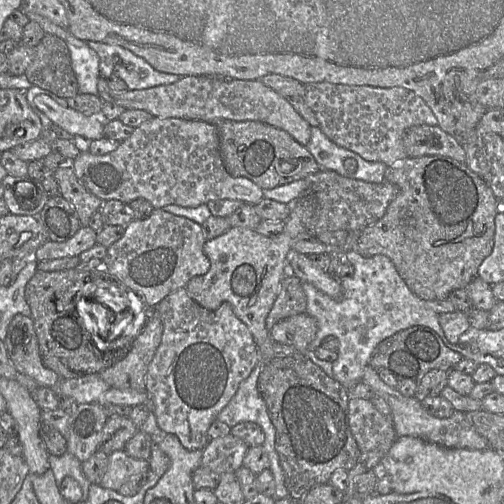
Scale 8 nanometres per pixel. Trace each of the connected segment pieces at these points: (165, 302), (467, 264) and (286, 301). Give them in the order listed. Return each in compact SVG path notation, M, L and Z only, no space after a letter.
M184 287L179 288L165 296L155 307L150 308L149 312L150 315L156 314L162 322L161 341L155 351L155 354L148 366L148 370L145 375L146 392L149 396L149 399L154 403L155 406L154 415L156 417L157 425L164 433L176 435L181 445L185 449L202 450L209 441L207 431L210 425L216 420L220 411L235 395L240 383L245 380L253 368L261 362L261 354L259 353L259 350L247 326L235 316L231 306L228 303L222 303L216 310L205 309L189 297Z
M442 155L407 157L403 161L387 167L385 181L396 185L399 189L398 194L389 204L384 216L380 220L373 225L365 227L356 234L356 251L364 257L372 257L375 255L387 256L393 262L398 274L408 288L422 300L446 299L452 291L465 289L477 276L478 268L482 261L492 252L495 234L495 216L501 210L501 200L495 197L489 185L465 163Z
M288 273L281 281L279 293L266 317L266 328L270 331L275 323L305 312L306 296L302 288L302 281Z

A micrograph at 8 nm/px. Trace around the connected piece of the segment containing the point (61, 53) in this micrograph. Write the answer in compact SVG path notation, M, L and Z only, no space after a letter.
M46 33L35 47L32 62L25 71L28 81L62 98L79 94L66 41Z

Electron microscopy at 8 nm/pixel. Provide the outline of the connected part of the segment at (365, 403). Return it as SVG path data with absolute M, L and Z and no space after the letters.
M349 399L349 425L361 453L384 452L386 455L398 436L391 417L381 414L368 399Z

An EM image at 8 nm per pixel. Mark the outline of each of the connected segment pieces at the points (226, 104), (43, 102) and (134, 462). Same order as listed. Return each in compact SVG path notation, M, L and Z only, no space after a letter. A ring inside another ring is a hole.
M184 76L181 77L178 81L172 83L172 84L166 84L166 85L159 85L154 86L151 88L141 89L141 90L125 90L125 91L114 91L112 90L108 84L107 79L100 77L98 80L98 94L97 94L102 101L111 102L113 104L122 106L125 109L139 109L149 112L153 117L158 118L180 118L180 119L186 119L186 120L201 120L205 121L210 124L216 124L223 120L232 120L232 121L246 121L246 120L252 120L252 121L260 121L263 123L266 123L268 125L274 126L276 128L282 129L289 133L298 143L306 146L311 138L311 127L307 123L305 119L301 117L301 115L292 107L292 105L283 98L280 94L275 92L270 87L266 86L263 82L258 80L239 80L239 79L230 79L230 78L223 78L223 77L209 77L209 76Z
M45 94L36 95L34 104L54 124L79 138L83 143L105 137L105 121L98 115L87 116L70 107L60 106Z
M124 450L113 452L108 458L106 473L99 483L104 488L118 491L132 476L149 470L148 460L135 459Z

